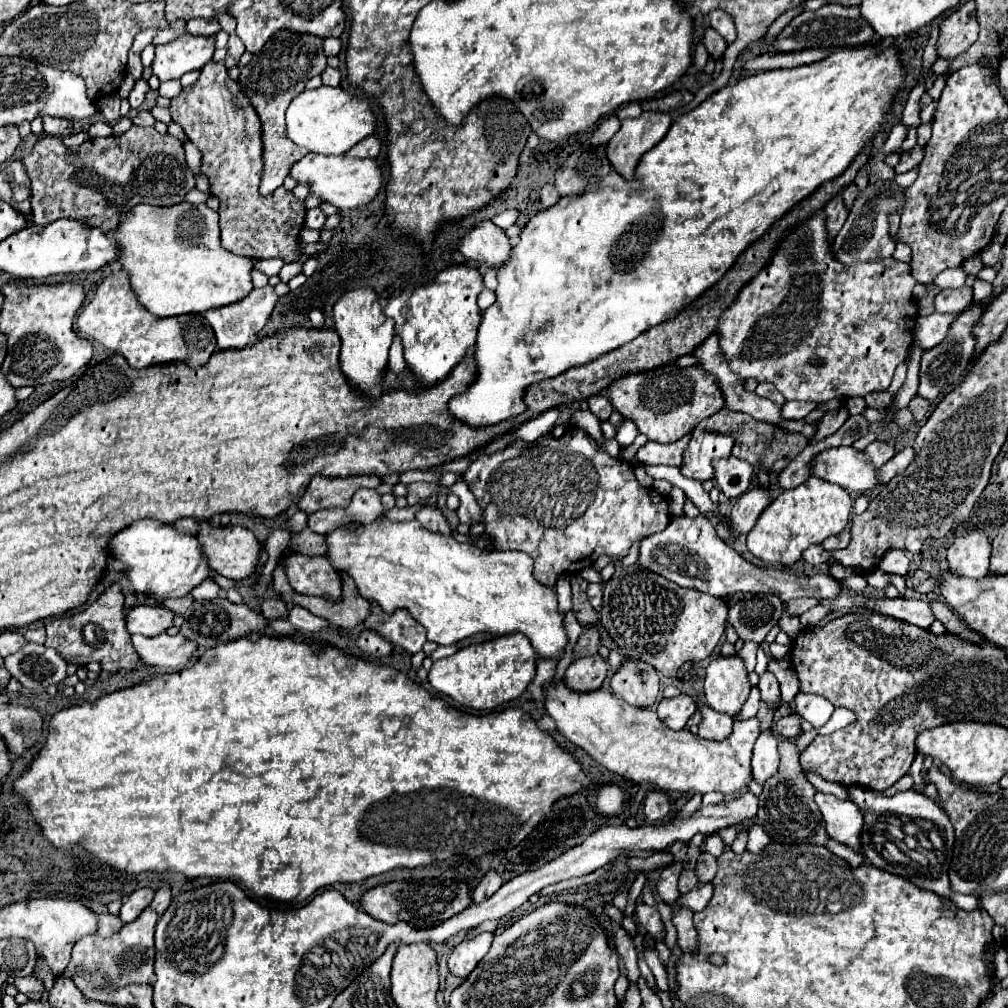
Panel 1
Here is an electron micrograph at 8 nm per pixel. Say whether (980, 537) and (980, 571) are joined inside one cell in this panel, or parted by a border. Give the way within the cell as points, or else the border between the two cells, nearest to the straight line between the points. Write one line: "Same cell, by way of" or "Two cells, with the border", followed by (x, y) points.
Same cell, by way of (980, 554)

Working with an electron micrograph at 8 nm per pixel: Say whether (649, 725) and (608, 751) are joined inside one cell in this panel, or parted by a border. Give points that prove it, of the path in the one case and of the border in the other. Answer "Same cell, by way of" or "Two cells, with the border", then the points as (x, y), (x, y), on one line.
Same cell, by way of (631, 738)

